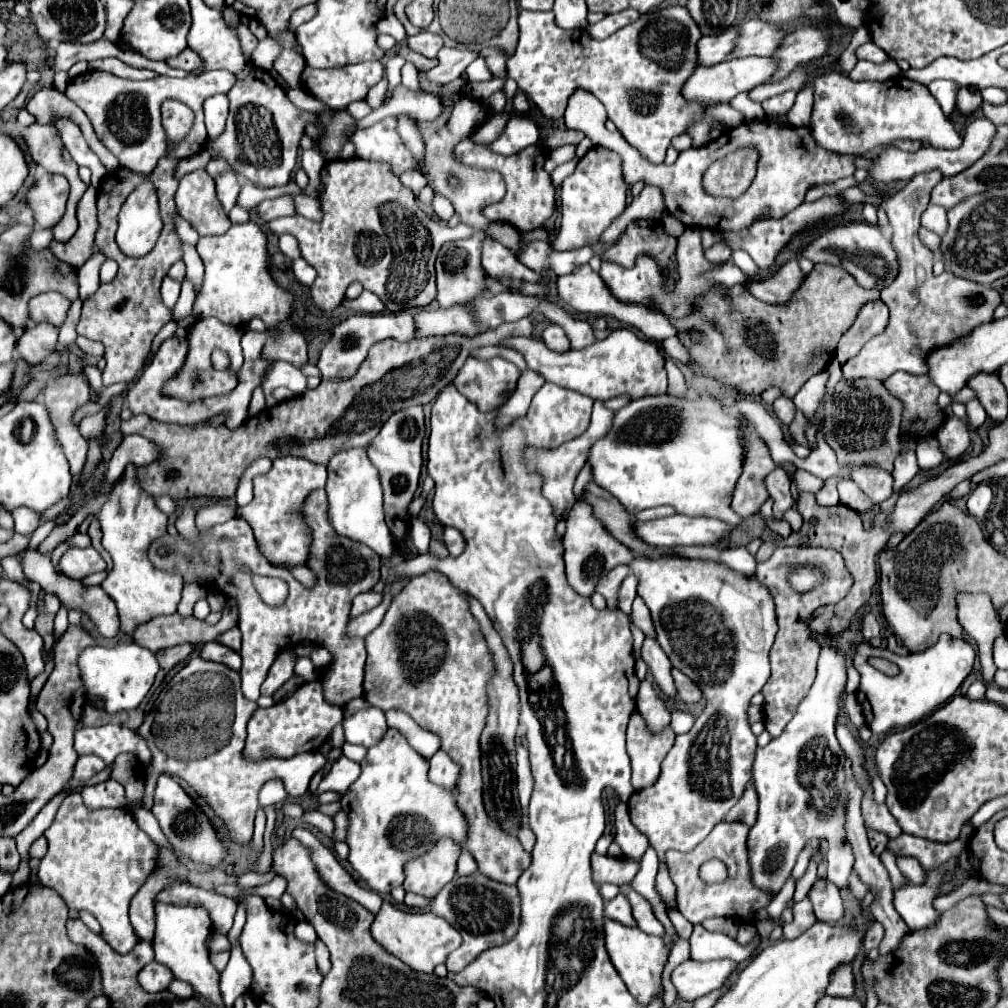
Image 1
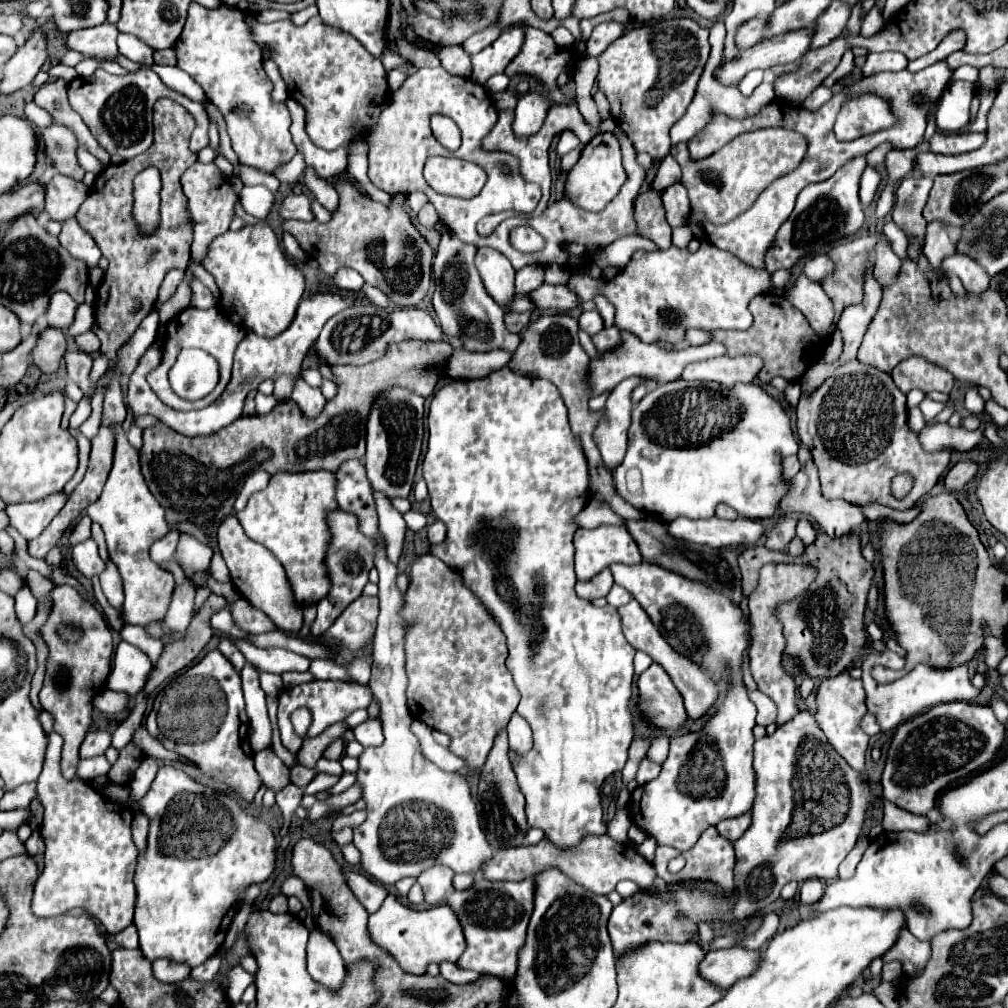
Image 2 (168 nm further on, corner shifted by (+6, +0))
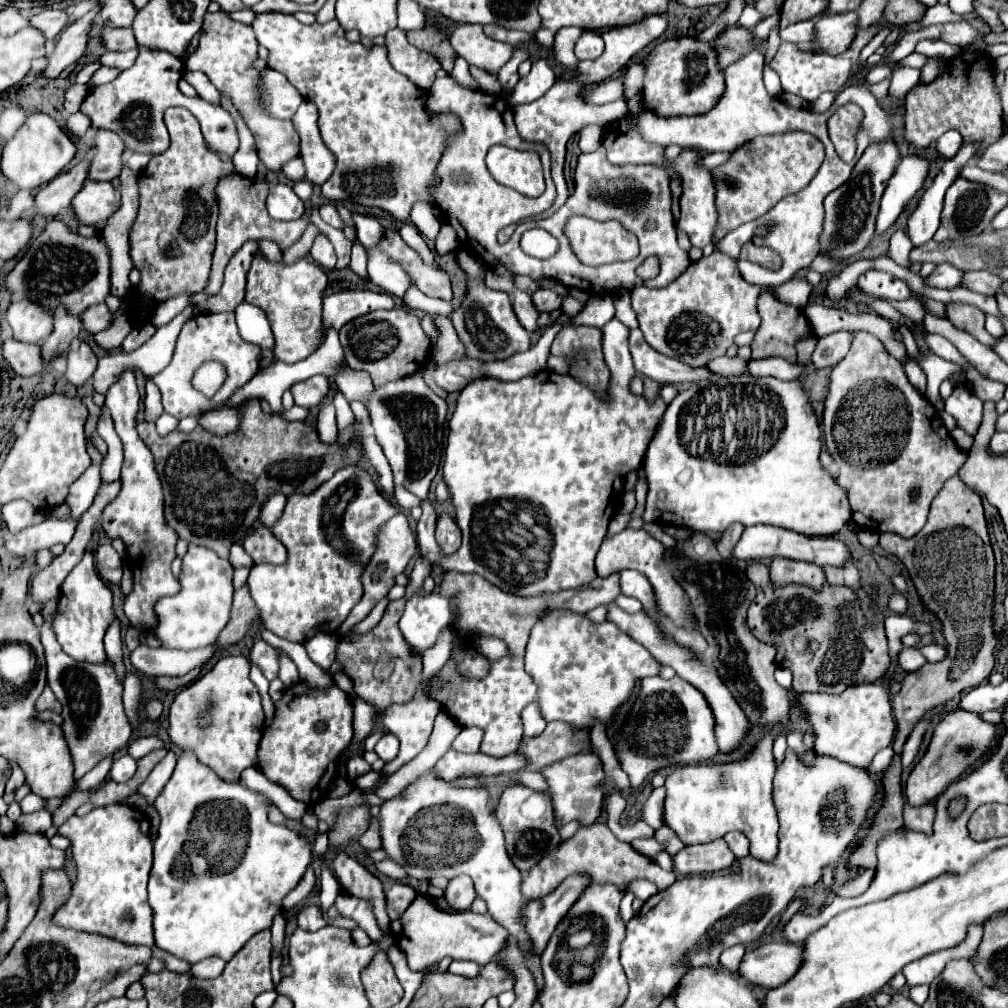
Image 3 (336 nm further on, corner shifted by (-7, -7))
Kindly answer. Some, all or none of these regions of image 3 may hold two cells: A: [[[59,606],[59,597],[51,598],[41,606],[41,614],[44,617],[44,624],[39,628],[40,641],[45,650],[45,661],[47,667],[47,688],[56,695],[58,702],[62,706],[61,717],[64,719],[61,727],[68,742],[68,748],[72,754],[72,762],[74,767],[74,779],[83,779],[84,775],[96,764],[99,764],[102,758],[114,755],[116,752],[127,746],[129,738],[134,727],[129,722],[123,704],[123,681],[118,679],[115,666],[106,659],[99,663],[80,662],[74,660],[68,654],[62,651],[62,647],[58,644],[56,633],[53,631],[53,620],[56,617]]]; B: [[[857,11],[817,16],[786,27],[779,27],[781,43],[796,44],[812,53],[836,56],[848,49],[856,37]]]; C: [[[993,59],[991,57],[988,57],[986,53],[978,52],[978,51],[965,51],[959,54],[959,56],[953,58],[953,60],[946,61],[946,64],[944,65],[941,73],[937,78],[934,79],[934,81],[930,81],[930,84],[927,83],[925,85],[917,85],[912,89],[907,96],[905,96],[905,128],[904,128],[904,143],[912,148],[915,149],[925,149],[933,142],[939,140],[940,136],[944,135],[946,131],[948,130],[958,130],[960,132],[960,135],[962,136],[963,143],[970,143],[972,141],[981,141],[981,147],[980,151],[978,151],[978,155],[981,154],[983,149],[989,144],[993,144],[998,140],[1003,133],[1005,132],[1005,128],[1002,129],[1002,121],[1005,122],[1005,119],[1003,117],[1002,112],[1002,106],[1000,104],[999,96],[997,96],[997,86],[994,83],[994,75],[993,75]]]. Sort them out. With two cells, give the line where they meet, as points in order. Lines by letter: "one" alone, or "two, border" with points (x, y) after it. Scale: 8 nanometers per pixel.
A: one
B: two, border (814, 19), (812, 34), (811, 48)
C: one

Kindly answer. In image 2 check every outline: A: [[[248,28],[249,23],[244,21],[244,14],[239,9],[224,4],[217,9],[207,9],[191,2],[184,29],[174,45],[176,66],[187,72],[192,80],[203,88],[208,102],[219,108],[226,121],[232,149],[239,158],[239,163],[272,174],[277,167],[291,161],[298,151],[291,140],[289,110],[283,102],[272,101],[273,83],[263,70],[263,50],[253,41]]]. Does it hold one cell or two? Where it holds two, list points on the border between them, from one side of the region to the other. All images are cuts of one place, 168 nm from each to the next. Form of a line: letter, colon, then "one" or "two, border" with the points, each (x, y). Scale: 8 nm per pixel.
A: one

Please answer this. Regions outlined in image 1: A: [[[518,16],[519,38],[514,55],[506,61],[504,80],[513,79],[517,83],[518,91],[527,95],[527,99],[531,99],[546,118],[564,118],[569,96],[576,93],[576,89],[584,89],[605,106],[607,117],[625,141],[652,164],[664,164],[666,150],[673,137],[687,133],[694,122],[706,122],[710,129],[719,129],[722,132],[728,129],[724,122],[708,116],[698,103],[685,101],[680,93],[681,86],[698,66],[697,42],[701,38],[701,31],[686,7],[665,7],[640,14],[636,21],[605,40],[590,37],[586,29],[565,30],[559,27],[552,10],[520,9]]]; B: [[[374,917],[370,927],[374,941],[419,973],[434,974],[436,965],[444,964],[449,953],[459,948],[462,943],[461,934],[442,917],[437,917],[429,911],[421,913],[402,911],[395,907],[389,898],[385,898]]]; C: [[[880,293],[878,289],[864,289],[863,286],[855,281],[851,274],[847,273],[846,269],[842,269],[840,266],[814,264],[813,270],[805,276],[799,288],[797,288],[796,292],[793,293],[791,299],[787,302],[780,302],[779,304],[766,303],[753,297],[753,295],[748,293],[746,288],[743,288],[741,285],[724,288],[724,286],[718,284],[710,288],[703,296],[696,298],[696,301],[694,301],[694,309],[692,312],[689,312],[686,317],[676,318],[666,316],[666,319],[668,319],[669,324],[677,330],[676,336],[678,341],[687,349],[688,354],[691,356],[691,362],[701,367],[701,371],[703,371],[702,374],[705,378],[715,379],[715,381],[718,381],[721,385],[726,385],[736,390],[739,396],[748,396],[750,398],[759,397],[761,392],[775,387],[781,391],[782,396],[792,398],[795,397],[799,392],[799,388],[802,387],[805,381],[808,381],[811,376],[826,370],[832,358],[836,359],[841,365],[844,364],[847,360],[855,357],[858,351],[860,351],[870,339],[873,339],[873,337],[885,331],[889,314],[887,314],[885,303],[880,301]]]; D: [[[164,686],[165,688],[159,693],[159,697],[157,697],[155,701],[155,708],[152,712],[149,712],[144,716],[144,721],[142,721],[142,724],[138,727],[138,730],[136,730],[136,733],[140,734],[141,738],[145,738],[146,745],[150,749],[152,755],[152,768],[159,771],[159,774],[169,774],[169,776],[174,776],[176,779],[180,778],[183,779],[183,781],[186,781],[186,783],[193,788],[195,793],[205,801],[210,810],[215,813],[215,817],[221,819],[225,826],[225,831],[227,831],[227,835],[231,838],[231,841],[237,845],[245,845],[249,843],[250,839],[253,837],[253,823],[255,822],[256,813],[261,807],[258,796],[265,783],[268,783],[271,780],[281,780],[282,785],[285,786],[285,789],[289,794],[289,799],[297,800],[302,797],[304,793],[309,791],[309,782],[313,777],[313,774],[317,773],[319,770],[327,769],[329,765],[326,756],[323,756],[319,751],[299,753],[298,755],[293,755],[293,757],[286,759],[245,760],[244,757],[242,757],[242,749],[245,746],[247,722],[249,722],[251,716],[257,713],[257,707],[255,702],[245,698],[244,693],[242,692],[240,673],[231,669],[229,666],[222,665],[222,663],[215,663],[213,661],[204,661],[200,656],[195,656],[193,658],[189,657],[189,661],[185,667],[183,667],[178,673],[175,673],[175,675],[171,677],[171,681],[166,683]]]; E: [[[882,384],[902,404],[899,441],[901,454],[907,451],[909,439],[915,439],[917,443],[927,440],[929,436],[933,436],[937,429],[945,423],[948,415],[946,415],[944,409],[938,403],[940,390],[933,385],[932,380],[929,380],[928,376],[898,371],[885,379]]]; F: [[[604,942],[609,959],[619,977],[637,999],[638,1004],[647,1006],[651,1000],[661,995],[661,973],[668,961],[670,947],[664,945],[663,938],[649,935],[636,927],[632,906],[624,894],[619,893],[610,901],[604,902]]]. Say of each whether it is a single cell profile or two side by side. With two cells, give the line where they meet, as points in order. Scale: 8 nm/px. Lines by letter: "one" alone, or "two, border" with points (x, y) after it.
A: one
B: one
C: two, border (879, 300), (869, 300), (856, 313), (852, 323), (840, 335), (833, 351), (834, 357)
D: one
E: one
F: two, border (604, 917), (607, 916), (613, 921), (616, 920), (619, 923), (635, 927)

